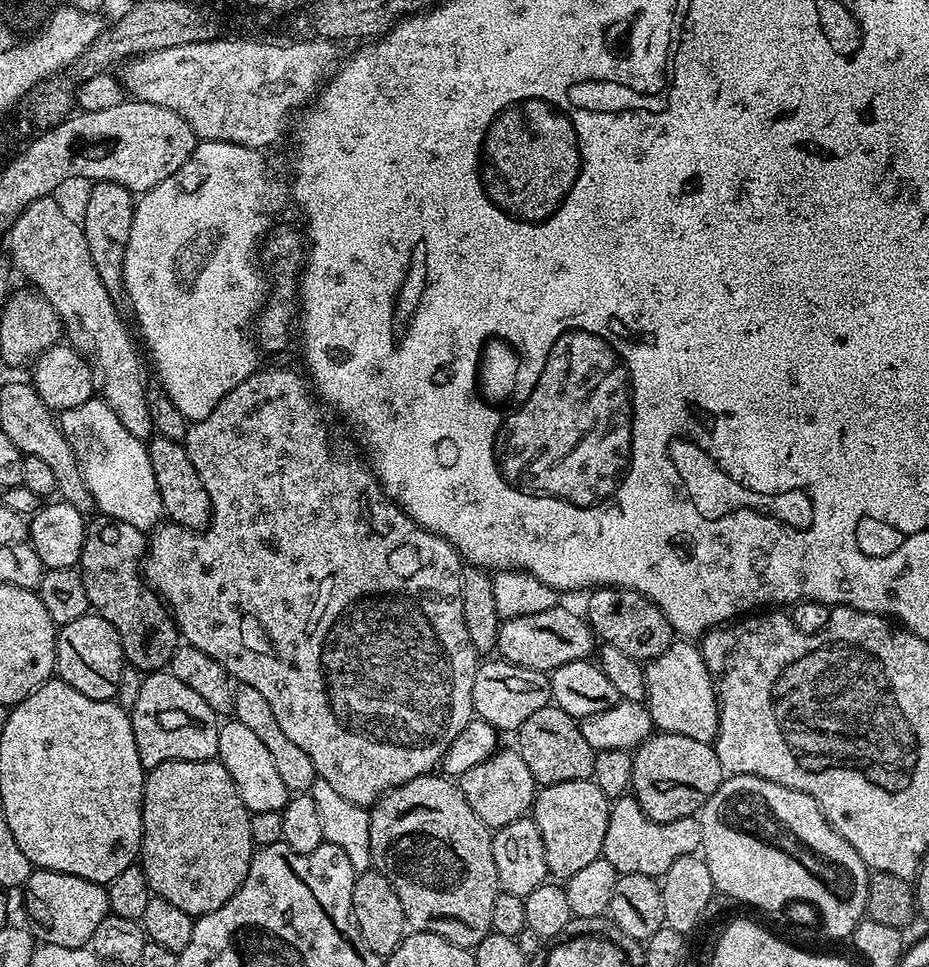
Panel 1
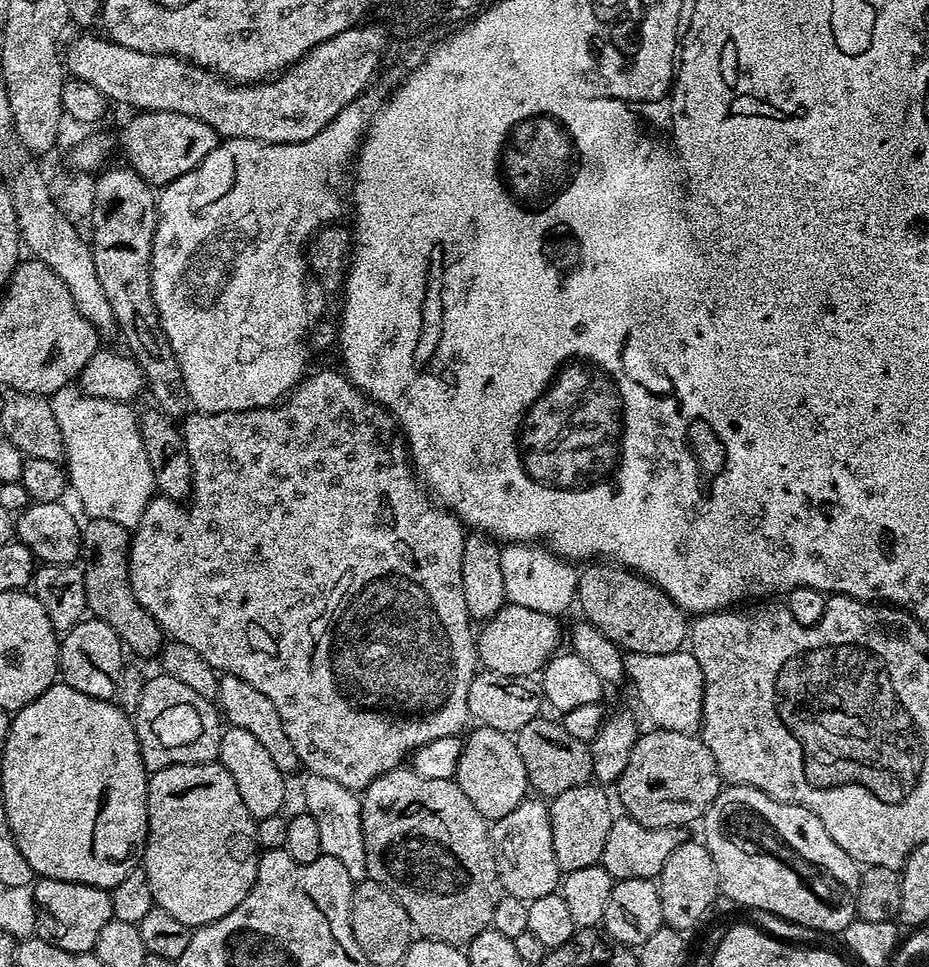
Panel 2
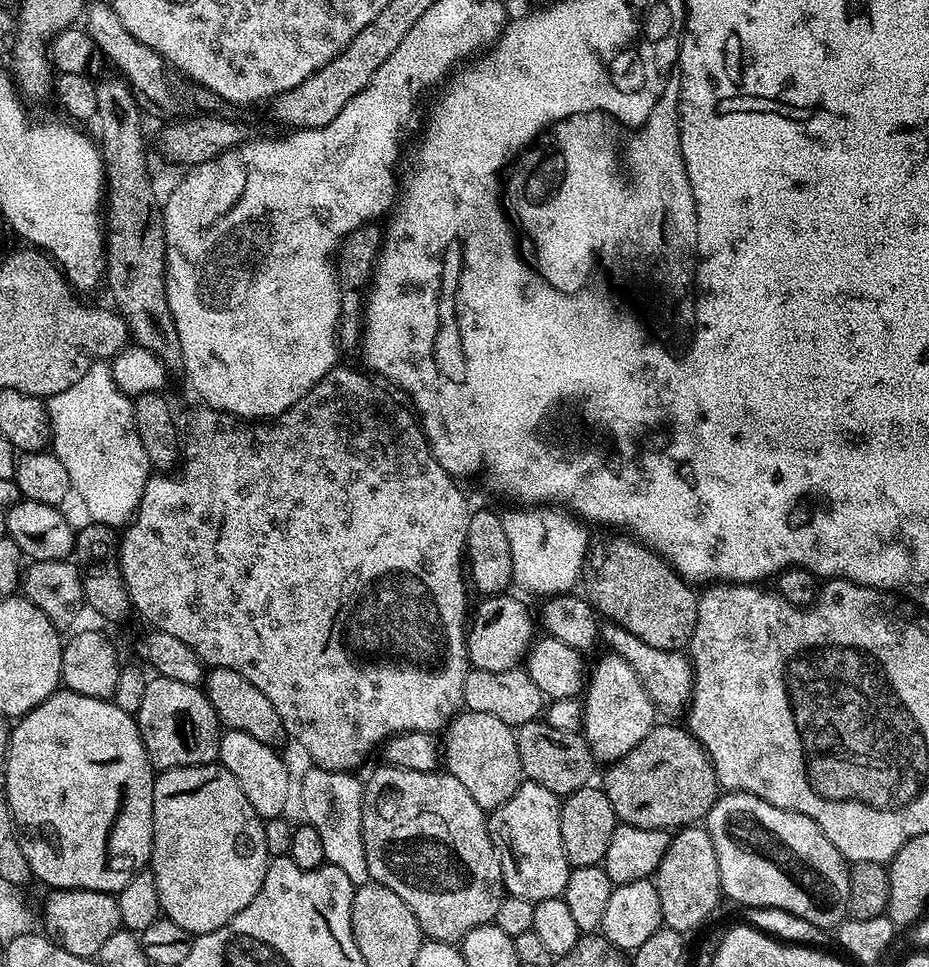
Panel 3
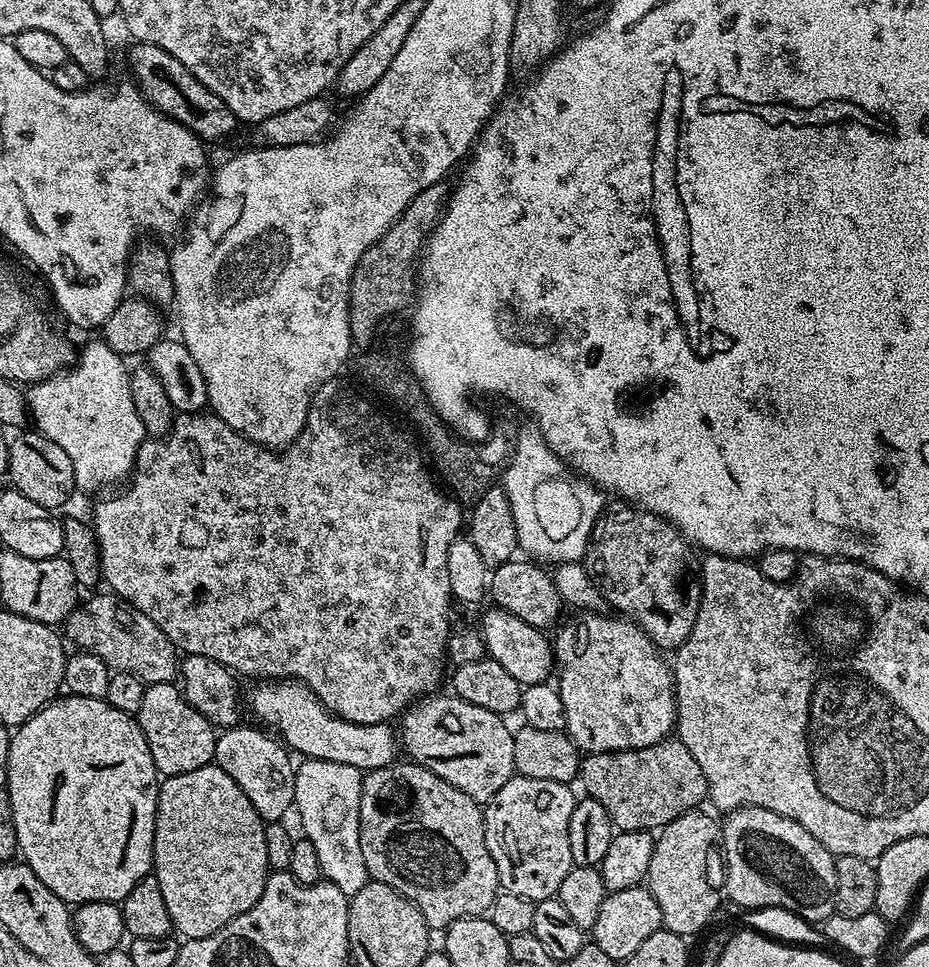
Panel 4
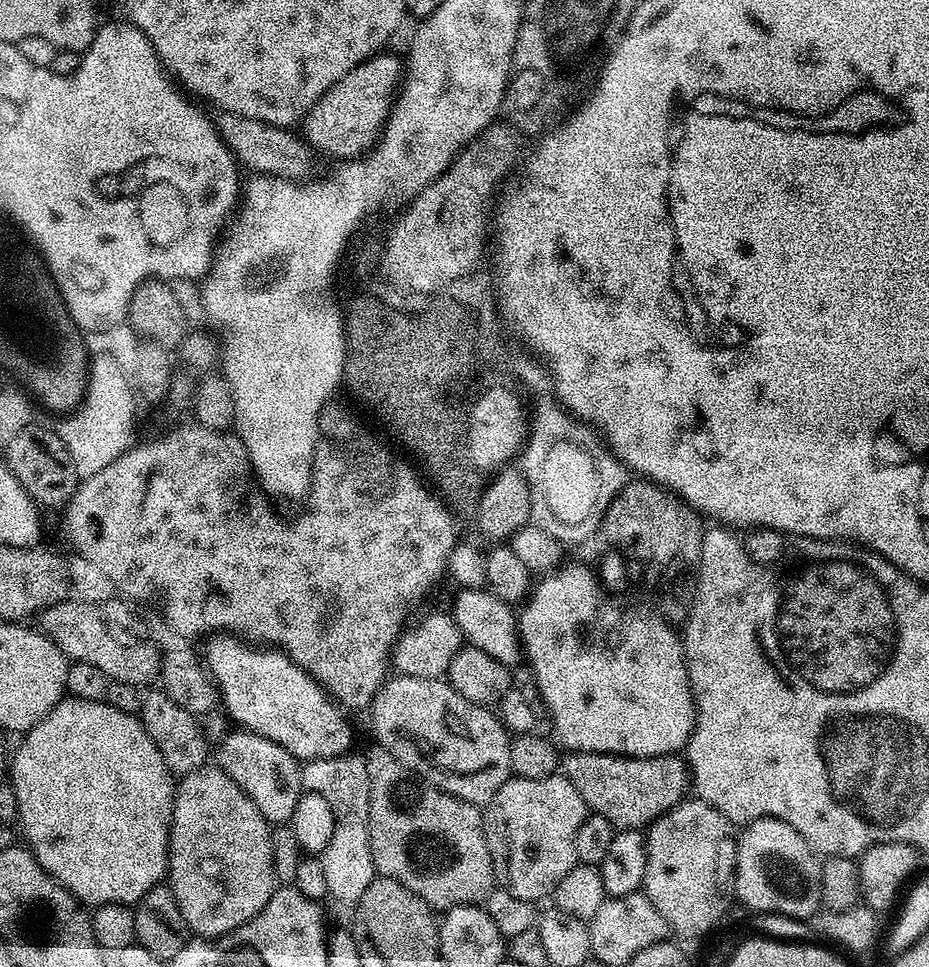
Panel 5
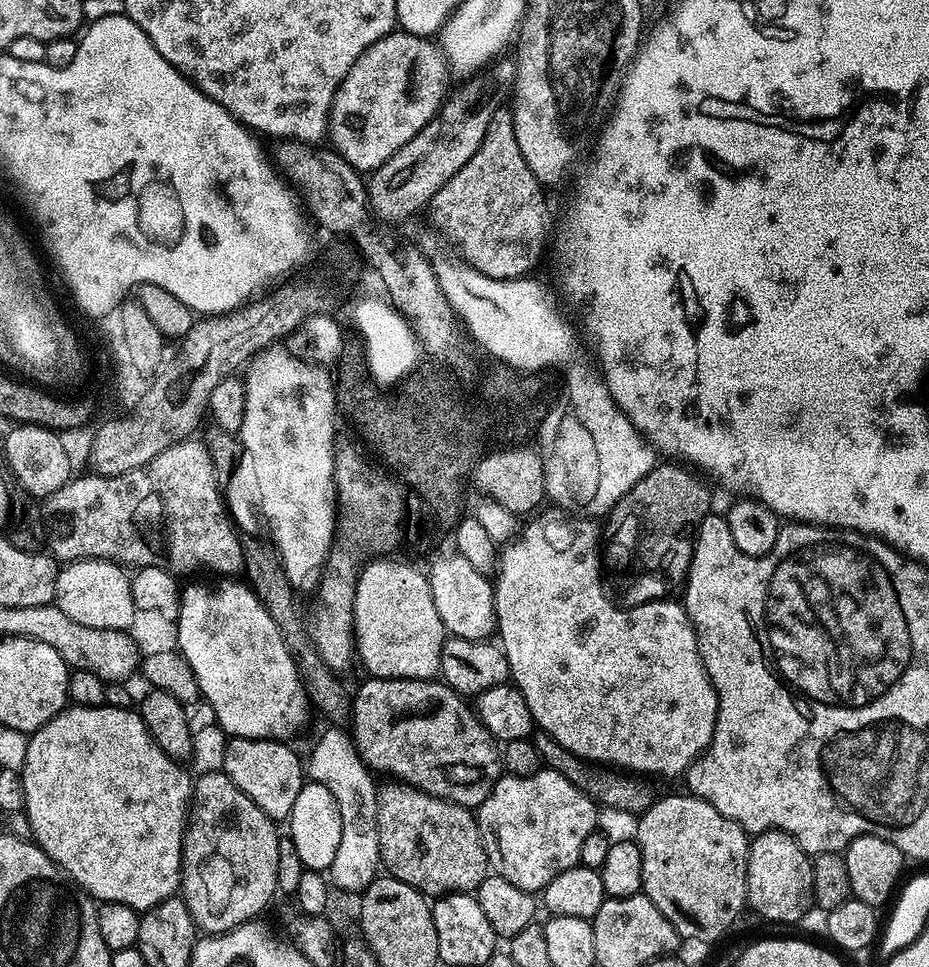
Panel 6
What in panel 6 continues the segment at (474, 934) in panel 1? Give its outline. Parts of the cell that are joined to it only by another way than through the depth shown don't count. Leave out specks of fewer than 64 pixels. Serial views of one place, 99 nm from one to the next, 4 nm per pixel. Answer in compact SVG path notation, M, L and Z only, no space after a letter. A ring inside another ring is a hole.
M388 783L392 784L386 785L385 788L383 785L376 794L380 863L386 869L387 875L414 886L429 898L439 898L454 892L475 893L477 886L490 875L490 865L475 815L461 804L432 796L412 784Z

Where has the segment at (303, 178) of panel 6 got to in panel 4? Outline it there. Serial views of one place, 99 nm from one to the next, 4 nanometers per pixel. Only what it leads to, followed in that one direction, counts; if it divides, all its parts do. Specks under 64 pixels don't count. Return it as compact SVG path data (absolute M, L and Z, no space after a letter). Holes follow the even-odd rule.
M140 41L131 46L128 62L133 72L131 73L133 81L160 112L186 125L197 137L206 142L220 140L239 127L240 122L233 111L213 91L207 90L206 86L203 86L202 82L172 54L168 54L161 47Z

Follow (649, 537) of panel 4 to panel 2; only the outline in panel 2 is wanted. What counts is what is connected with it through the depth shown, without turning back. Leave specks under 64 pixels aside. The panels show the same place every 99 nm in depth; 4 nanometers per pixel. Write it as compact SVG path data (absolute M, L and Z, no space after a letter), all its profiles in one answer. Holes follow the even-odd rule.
M592 562L587 565L585 572L578 576L578 608L582 611L583 619L589 620L606 638L610 638L625 653L638 654L670 654L681 651L690 636L690 620L678 605L669 598L653 580L621 568L611 562Z

